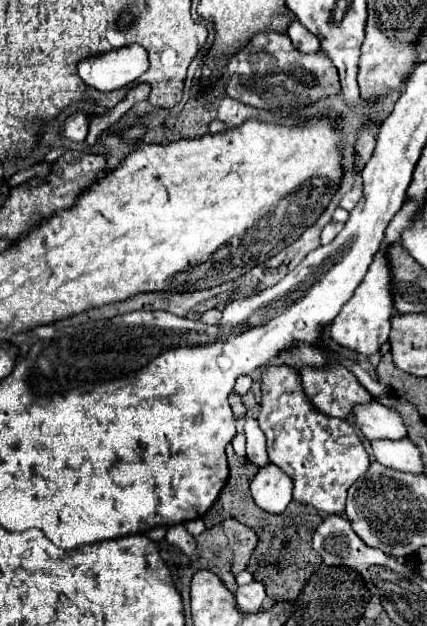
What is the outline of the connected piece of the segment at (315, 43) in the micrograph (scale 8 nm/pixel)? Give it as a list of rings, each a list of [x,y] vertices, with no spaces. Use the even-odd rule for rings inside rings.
[[[292,21],[288,29],[288,37],[294,43],[294,47],[302,53],[318,53],[320,51],[320,39],[312,35],[300,21]]]

